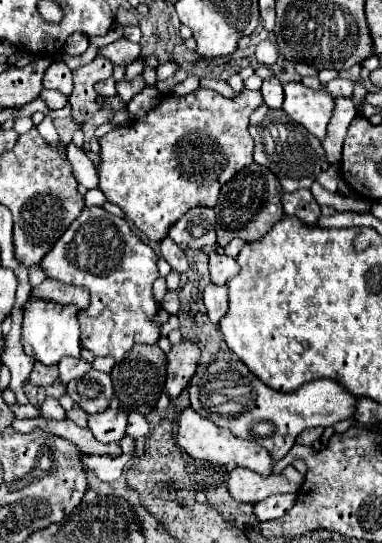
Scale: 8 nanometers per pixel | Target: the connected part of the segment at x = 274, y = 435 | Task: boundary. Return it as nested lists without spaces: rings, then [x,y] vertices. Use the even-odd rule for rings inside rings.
[[[214,359],[200,381],[190,385],[190,407],[206,415],[218,427],[230,429],[236,437],[256,441],[266,447],[270,455],[278,461],[294,445],[296,437],[310,427],[332,427],[338,421],[344,421],[354,415],[356,397],[348,395],[344,387],[332,379],[316,379],[292,393],[278,393],[268,389],[250,369],[236,359]]]

